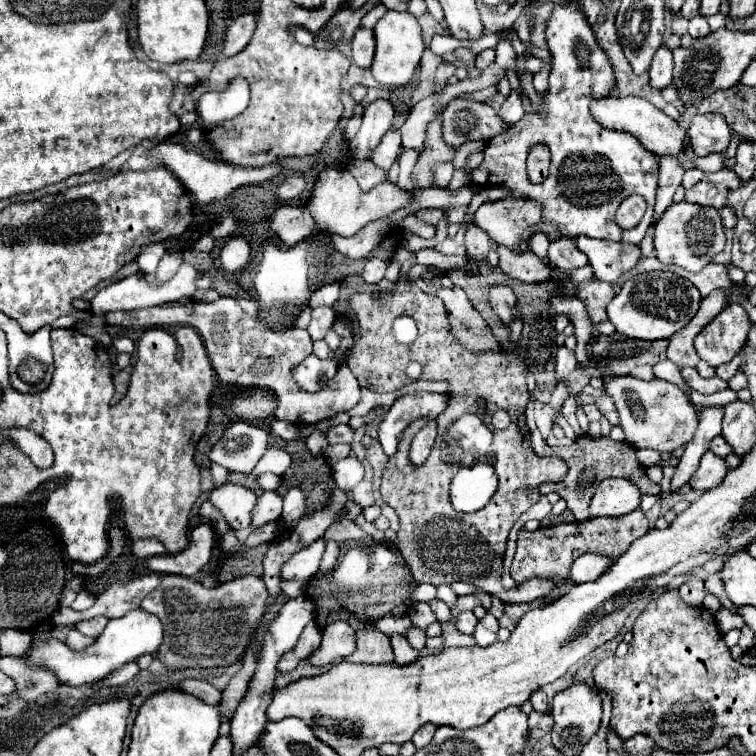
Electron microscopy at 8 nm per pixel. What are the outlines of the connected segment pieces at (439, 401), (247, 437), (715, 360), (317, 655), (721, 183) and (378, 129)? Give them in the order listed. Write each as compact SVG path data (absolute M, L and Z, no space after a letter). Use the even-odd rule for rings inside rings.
M413 392L399 396L379 424L379 442L383 452L389 458L395 456L399 440L411 422L423 416L439 416L447 406L447 392Z
M235 422L231 428L227 428L225 436L213 446L209 458L211 462L225 466L231 472L249 474L269 448L269 436L271 432L259 426Z
M729 304L695 338L695 350L711 366L729 362L745 344L749 316L741 304Z
M331 622L323 630L321 646L309 656L309 662L315 666L327 666L329 662L337 662L355 652L355 632L353 628L343 622Z
M723 168L715 174L705 174L699 184L687 190L685 200L699 206L715 206L723 208L727 202L727 194L741 186L741 180L735 172Z
M377 98L375 102L365 106L363 124L351 142L351 152L355 158L369 158L371 156L371 152L379 144L381 136L391 128L393 116L395 116L395 108L389 100Z

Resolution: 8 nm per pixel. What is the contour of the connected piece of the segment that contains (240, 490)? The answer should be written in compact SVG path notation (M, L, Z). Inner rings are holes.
M225 484L209 494L209 500L221 510L233 530L248 527L251 510L257 506L257 492L241 484Z

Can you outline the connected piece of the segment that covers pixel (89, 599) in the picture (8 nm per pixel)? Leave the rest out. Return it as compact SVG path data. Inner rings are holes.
M79 592L77 598L75 598L75 602L71 604L71 608L73 608L73 610L87 610L93 602L95 602L95 596L93 596L93 594L89 594L89 592Z

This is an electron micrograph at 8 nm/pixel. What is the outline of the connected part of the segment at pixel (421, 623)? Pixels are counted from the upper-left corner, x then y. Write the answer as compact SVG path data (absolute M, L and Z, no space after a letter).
M419 602L419 604L415 604L415 608L411 610L409 618L411 618L413 626L417 626L417 628L427 628L429 624L435 622L435 614L433 614L433 610L429 608L427 602Z

